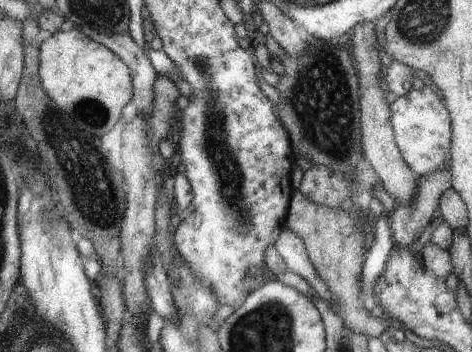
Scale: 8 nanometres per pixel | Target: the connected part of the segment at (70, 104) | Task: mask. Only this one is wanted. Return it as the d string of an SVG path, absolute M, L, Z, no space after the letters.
M74 26L66 32L54 32L40 43L39 76L57 109L67 114L67 119L73 121L79 131L101 138L115 127L123 108L131 100L131 70L115 52L78 29Z

